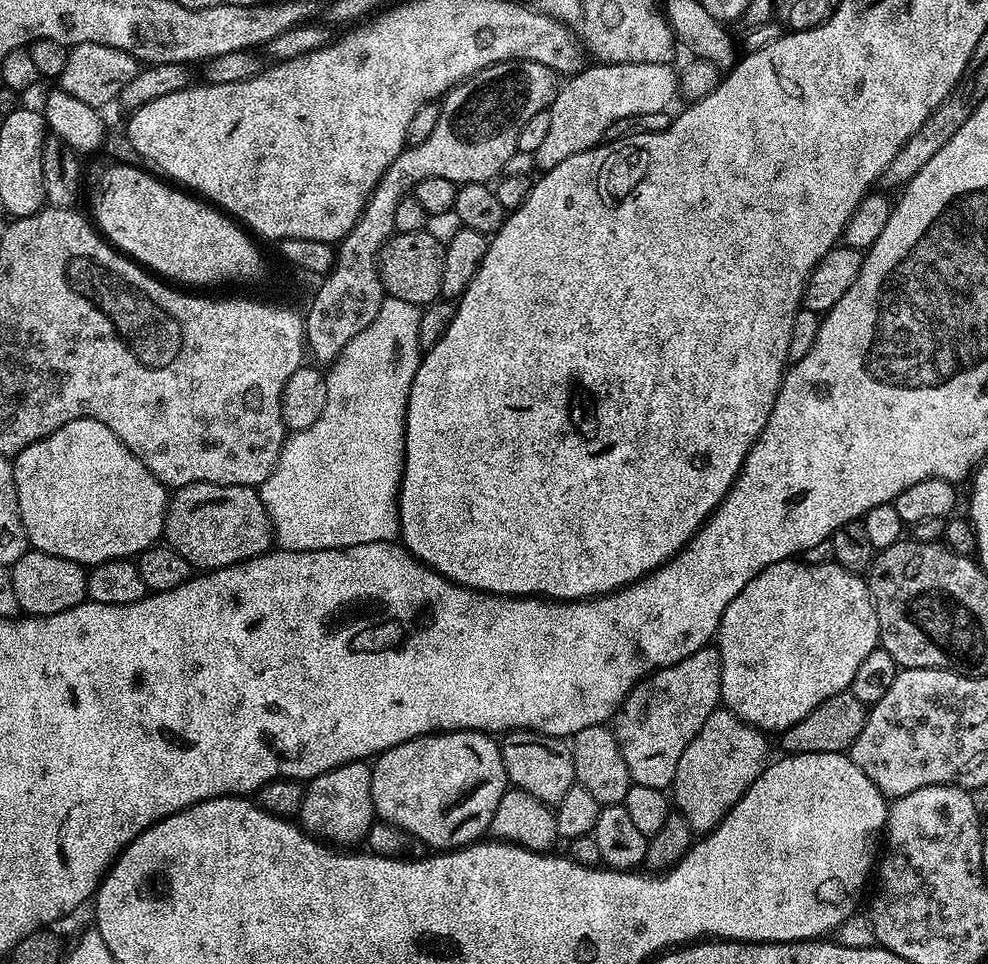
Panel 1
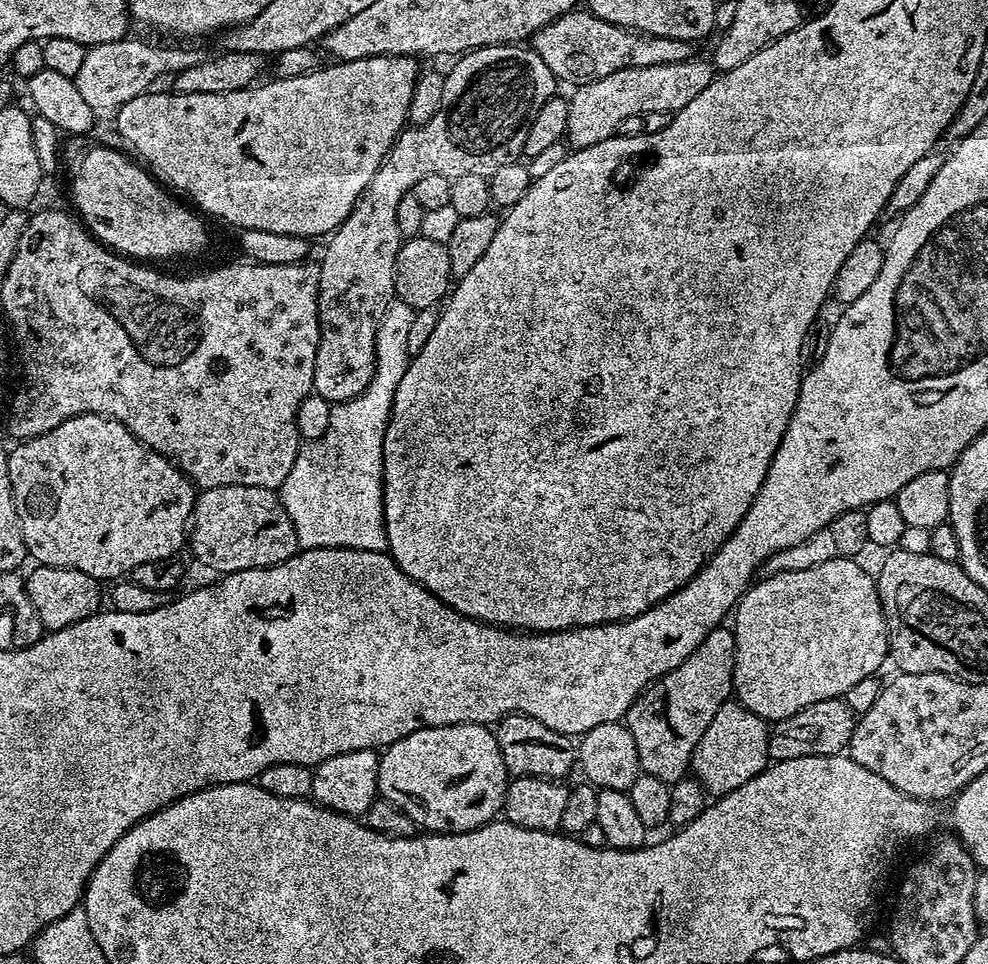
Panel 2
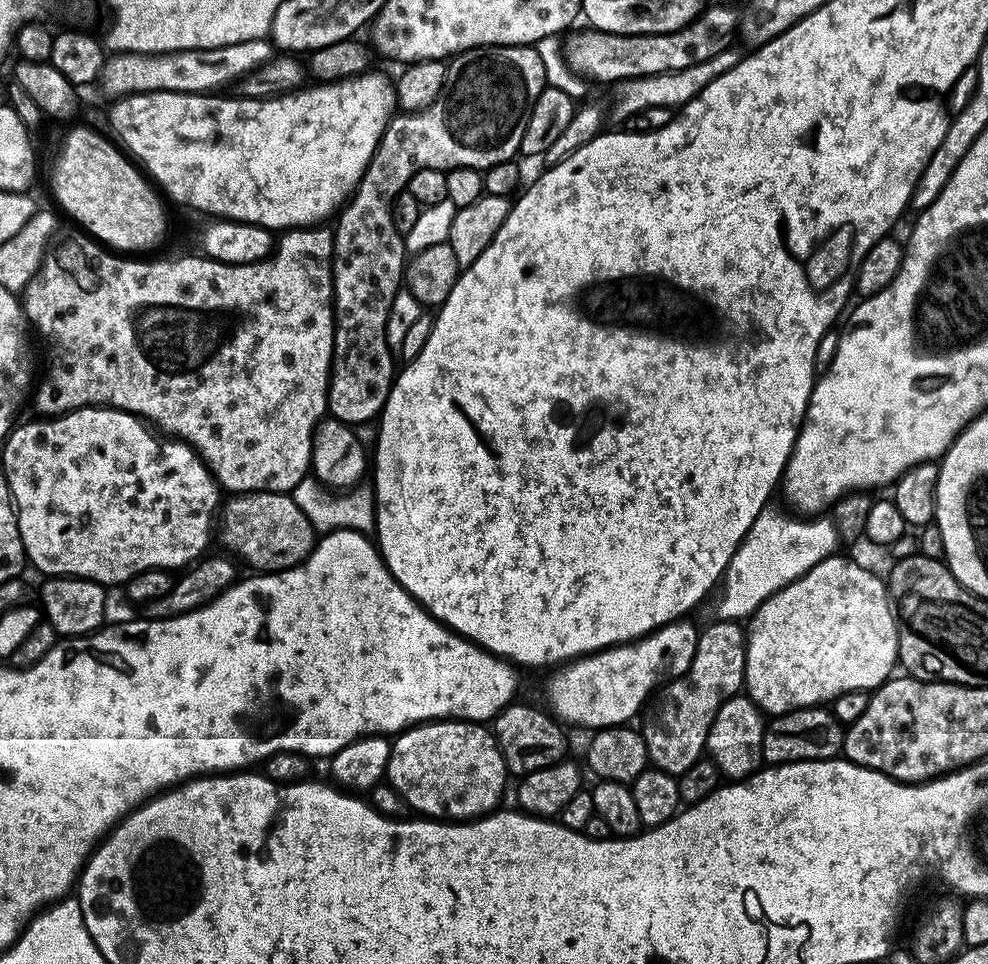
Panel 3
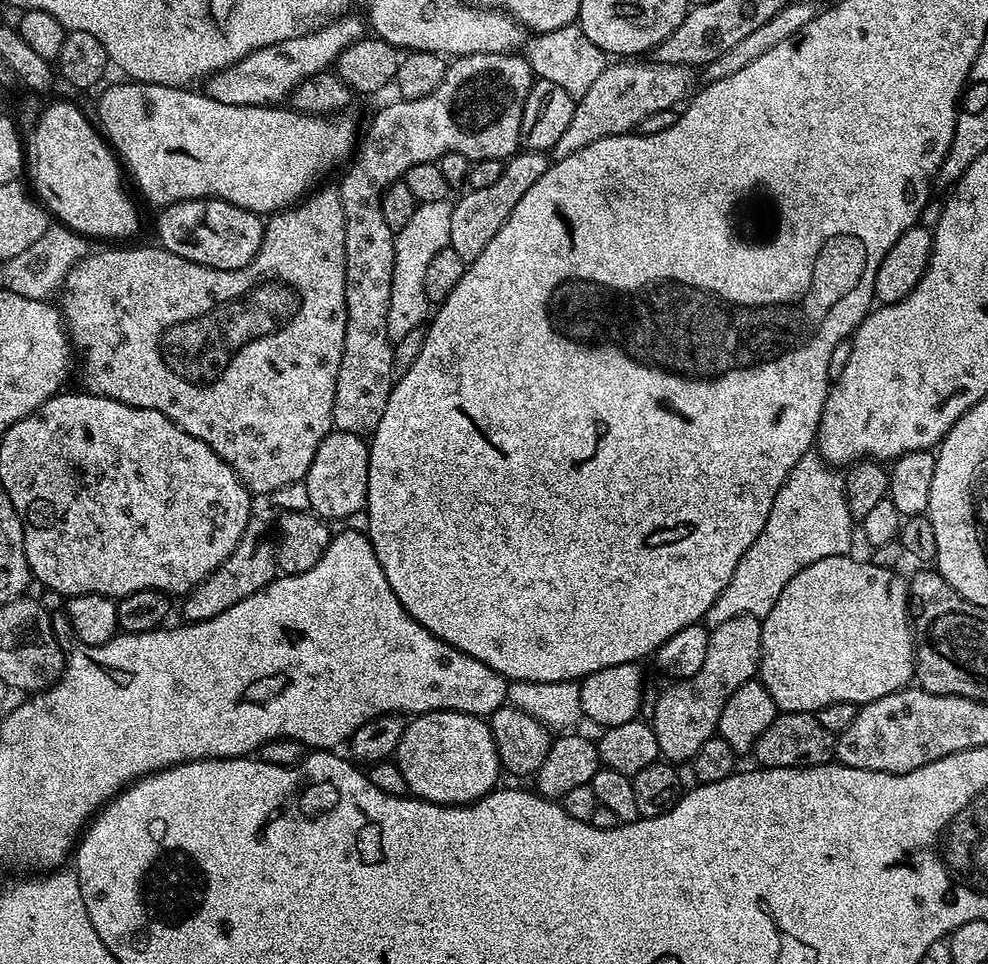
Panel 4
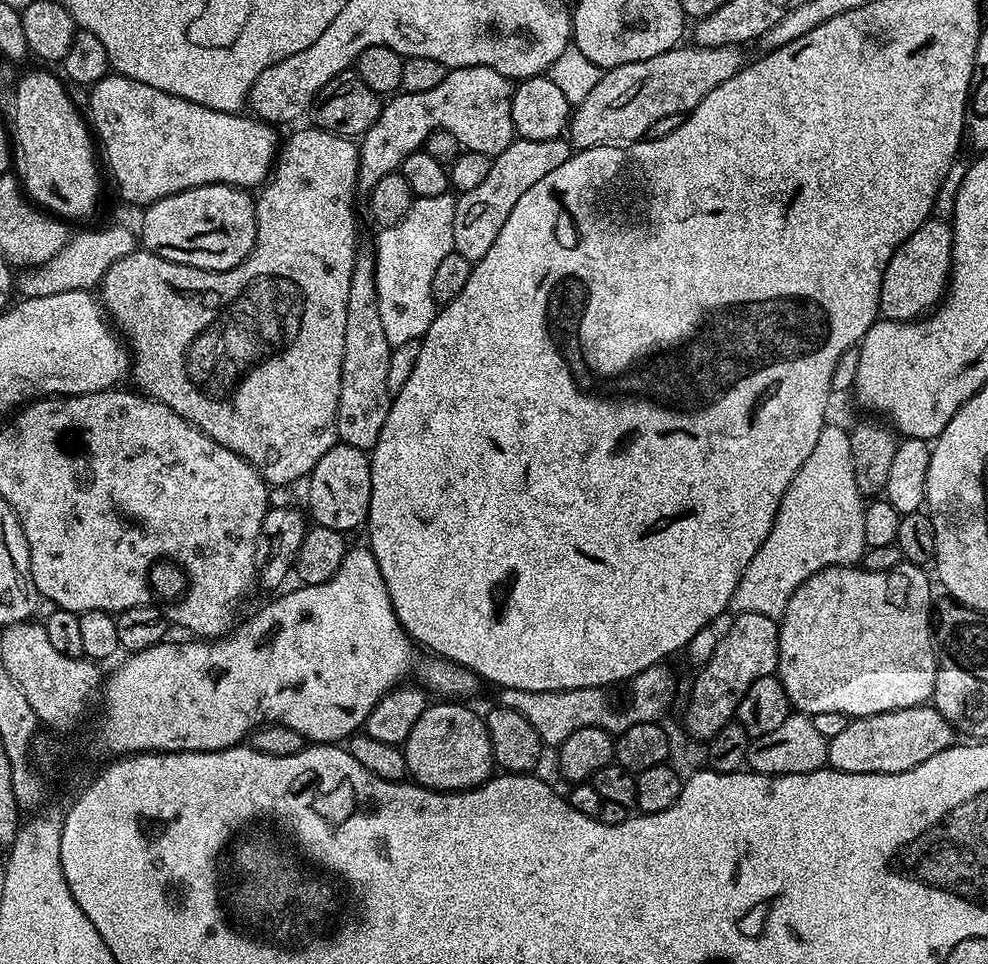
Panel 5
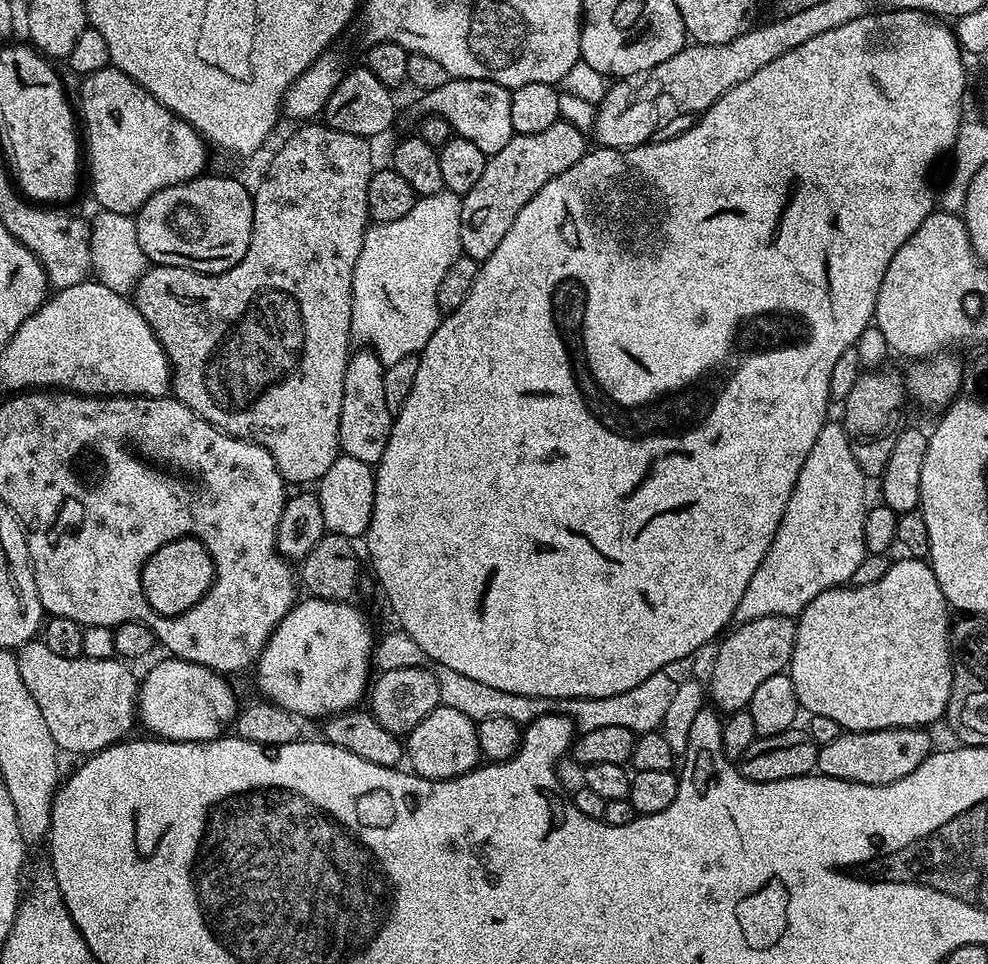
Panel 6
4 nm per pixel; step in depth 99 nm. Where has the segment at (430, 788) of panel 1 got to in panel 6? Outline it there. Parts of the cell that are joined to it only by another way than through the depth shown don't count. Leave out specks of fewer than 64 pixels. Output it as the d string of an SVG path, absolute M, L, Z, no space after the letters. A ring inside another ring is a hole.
M443 706L426 714L406 737L406 760L412 763L411 771L427 780L455 780L471 772L482 760L477 727L477 721L466 718L466 714Z

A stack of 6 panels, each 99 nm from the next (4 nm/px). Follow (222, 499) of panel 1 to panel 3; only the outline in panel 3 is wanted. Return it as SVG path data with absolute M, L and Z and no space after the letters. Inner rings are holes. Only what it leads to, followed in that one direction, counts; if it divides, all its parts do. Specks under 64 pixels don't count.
M286 492L229 495L218 516L218 540L219 536L225 553L241 556L252 567L249 569L260 572L281 572L301 564L312 553L318 539L318 533L306 514L302 514L295 499Z

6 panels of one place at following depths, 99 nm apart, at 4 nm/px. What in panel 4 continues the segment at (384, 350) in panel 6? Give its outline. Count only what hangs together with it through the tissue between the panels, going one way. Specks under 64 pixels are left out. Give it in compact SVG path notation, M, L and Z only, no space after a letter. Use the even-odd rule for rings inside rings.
M448 200L421 204L414 210L414 218L410 218L410 222L406 222L406 226L402 226L402 230L395 233L396 249L390 310L386 310L386 330L393 338L410 334L410 330L421 327L429 319L430 302L426 298L426 269L430 267L430 258L434 258L434 254L448 247L451 213L452 204Z

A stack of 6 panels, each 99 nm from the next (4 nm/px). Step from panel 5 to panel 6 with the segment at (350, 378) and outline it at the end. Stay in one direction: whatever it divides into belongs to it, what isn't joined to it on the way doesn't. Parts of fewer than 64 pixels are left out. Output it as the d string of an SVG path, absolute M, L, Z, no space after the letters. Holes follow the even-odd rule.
M370 350L353 351L348 357L346 382L342 382L342 414L340 415L340 450L358 462L375 465L390 442L394 414L386 406L382 378L386 365Z

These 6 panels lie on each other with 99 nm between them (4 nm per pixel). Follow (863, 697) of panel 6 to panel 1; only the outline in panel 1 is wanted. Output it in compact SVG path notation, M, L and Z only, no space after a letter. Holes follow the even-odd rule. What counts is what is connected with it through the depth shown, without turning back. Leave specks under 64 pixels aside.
M789 558L782 562L774 562L774 566L766 566L755 578L747 584L726 606L726 614L722 614L720 631L718 633L718 647L722 658L722 682L720 683L720 699L723 707L729 712L733 712L738 718L742 718L748 724L759 728L765 734L782 734L794 722L802 722L810 710L814 710L826 698L834 698L834 694L846 692L851 689L854 682L854 674L858 671L858 666L868 655L870 655L880 644L880 627L876 617L876 607L872 601L872 595L868 593L868 585L857 573L847 572L841 564L835 562L825 562L822 564L810 564L800 558Z

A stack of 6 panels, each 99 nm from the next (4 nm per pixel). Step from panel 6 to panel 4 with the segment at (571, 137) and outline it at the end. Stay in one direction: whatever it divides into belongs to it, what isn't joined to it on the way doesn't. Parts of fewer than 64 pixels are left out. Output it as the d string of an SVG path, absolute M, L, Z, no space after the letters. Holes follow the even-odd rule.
M517 151L515 156L508 157L502 175L492 185L483 190L474 188L465 191L465 196L452 204L448 247L454 250L454 254L458 254L458 258L462 258L466 266L473 264L478 254L482 254L482 250L490 246L490 238L494 238L494 234L502 230L506 218L510 218L514 206L518 206L522 194L526 194L526 190L530 190L530 186L534 186L534 182L538 182L542 174L546 174L549 163L549 157L545 153Z

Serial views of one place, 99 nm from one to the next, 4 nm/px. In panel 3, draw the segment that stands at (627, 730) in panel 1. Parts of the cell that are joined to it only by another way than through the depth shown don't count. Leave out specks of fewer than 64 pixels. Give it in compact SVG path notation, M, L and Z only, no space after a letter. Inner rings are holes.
M716 620L700 632L690 670L676 680L670 680L651 697L643 713L642 735L649 761L674 777L690 770L696 760L705 755L710 726L718 710L731 696L744 687L746 632L737 621Z

